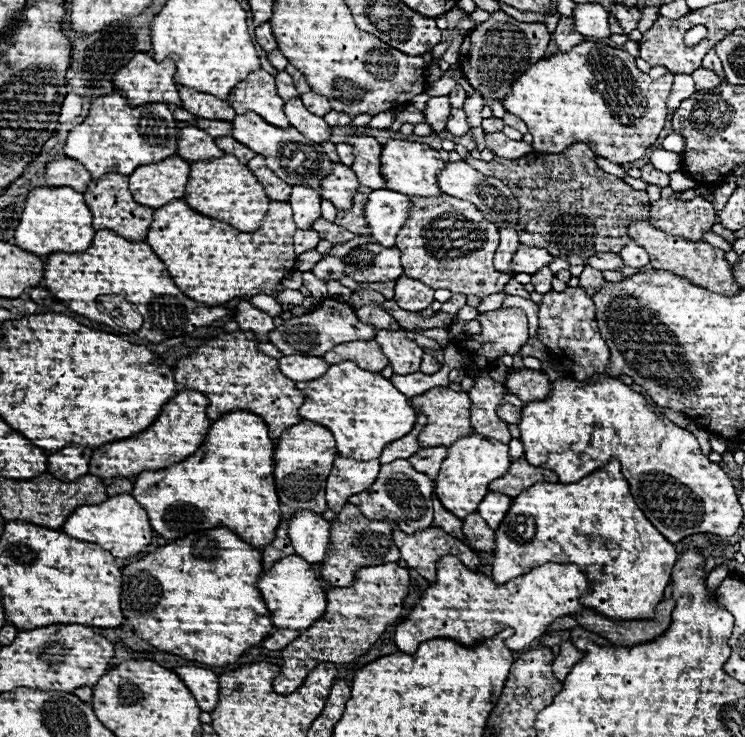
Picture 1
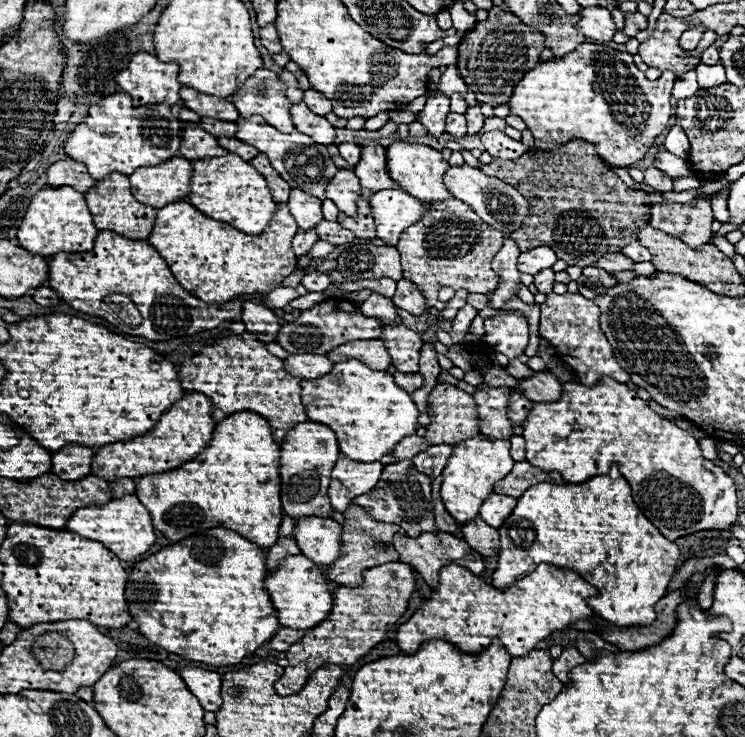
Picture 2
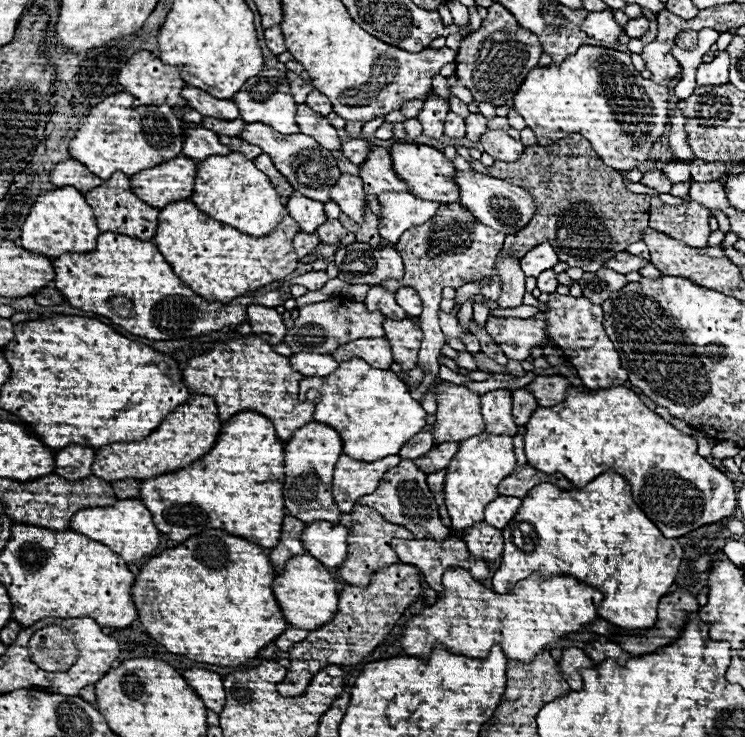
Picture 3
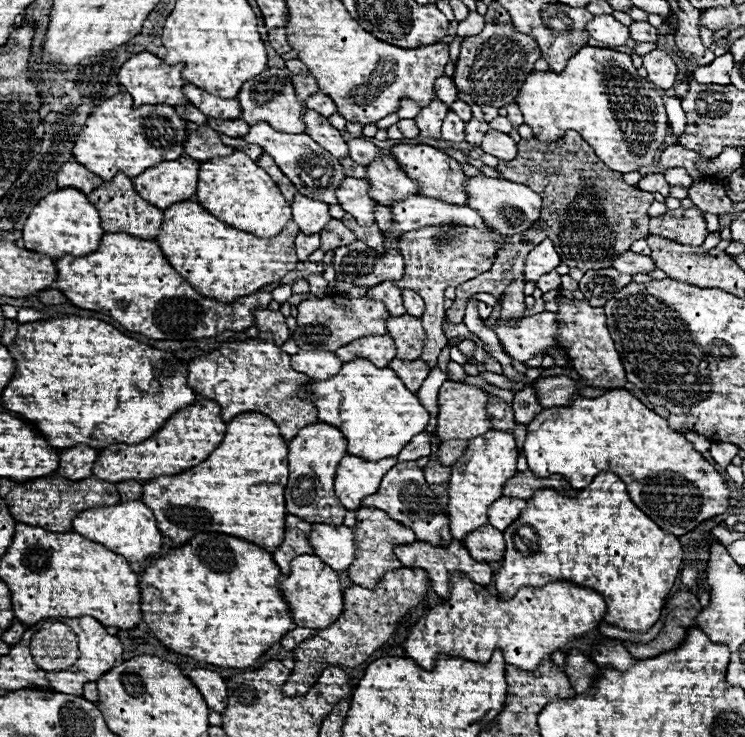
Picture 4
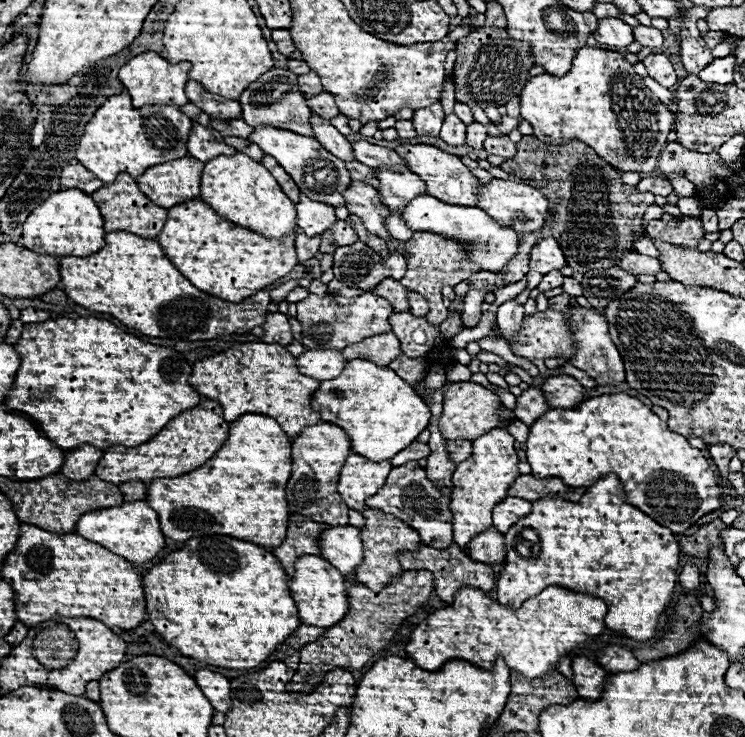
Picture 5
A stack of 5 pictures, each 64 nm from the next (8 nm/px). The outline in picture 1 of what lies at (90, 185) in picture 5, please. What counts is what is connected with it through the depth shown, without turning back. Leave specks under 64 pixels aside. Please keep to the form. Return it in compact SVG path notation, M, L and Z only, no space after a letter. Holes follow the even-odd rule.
M72 158L54 160L46 166L46 184L52 188L58 186L70 186L76 192L84 192L88 182L92 182L92 176L84 166Z

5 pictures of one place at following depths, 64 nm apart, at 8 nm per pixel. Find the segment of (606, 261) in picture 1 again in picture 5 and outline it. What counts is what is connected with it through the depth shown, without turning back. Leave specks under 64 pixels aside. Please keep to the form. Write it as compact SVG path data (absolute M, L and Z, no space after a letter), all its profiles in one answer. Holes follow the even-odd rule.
M628 252L620 262L618 266L622 270L628 270L628 274L650 274L650 276L656 276L658 272L662 272L662 266L660 266L660 260L658 258L648 258L644 254L638 254L638 252Z

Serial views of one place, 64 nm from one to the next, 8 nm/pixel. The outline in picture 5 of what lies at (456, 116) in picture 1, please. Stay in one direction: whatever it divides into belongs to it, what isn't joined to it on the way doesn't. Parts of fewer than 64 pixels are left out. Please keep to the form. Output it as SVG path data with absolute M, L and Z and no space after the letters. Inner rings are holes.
M454 114L446 116L442 130L440 130L440 138L444 142L448 142L450 146L462 146L466 144L466 126L464 122L460 122L460 118L456 118Z

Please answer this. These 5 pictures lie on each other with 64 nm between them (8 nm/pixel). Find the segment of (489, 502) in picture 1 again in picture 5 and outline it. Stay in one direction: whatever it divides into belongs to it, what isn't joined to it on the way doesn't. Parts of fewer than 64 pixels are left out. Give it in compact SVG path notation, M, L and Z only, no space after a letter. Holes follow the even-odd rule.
M508 496L496 510L492 510L492 522L498 532L508 532L510 526L514 526L520 518L528 516L532 512L532 502L524 502L522 498Z

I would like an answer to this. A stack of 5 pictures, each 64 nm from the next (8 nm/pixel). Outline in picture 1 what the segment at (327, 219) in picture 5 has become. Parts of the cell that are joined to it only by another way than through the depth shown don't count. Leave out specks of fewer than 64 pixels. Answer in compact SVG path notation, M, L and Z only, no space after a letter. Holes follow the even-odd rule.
M294 186L288 204L294 210L294 222L300 230L312 228L312 224L320 218L320 194L306 186Z

